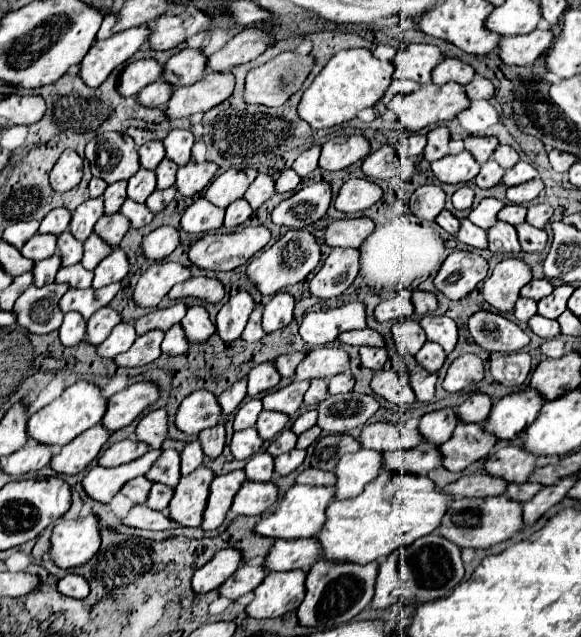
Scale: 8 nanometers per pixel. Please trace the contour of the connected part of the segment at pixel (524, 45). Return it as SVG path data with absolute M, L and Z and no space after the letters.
M541 28L525 36L509 36L501 42L499 56L505 64L511 66L531 66L539 58L545 58L553 40L553 32Z

